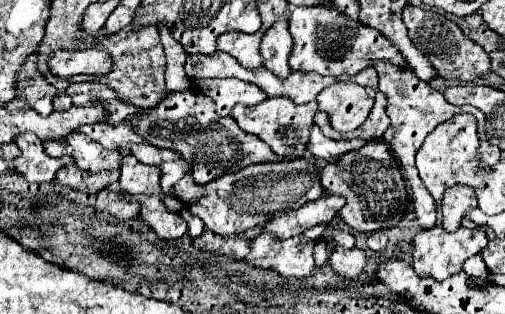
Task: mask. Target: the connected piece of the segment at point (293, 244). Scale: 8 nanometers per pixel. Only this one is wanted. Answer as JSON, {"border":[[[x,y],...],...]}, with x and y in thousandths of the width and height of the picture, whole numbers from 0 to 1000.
{"border":[[[521,739],[497,771],[497,803],[489,834],[541,854],[556,879],[588,879],[604,885],[620,873],[620,783],[624,771],[604,752],[580,752],[572,764],[541,758],[541,745]]]}

